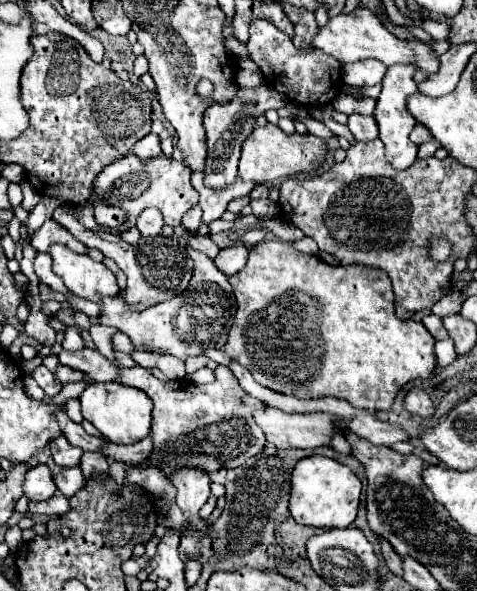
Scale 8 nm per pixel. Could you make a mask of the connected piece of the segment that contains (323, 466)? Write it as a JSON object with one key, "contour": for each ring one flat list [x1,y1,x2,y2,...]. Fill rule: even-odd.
{"contour":[[310,455,298,461,290,481,292,481,292,493,288,509,296,523,332,529,332,527,348,527,356,519,362,483,346,465,330,457]]}

